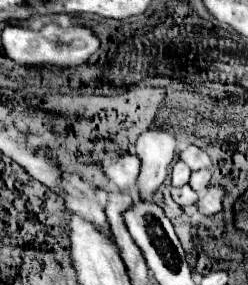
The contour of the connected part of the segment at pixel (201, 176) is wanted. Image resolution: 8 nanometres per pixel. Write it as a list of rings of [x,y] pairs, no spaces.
[[[210,169],[194,171],[192,177],[190,177],[190,187],[192,187],[194,191],[204,191],[204,189],[210,185],[210,177],[212,177],[212,171],[210,171]]]

